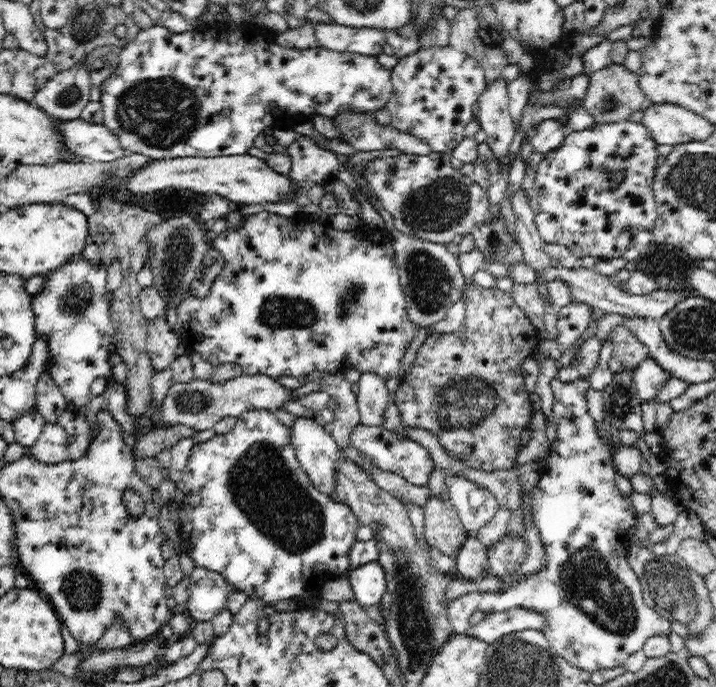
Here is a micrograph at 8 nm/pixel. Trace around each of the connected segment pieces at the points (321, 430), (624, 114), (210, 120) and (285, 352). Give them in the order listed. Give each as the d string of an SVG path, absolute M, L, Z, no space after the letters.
M309 418L296 420L290 434L297 461L320 494L334 497L338 462L342 459L336 441L321 423Z
M610 64L602 70L587 75L587 87L581 100L581 106L587 110L597 123L611 123L628 120L633 112L645 108L646 98L639 85L638 75L627 70L624 65Z
M225 21L219 27L218 32L211 29L200 29L190 27L190 30L176 34L160 25L152 25L150 28L141 29L139 33L122 48L116 68L110 76L107 76L100 83L99 100L102 102L102 124L115 134L124 150L129 154L143 154L148 158L160 160L163 158L176 157L218 157L246 154L250 148L254 147L256 136L264 133L266 129L274 129L279 126L279 119L286 114L290 116L312 117L315 115L324 118L334 119L338 114L369 114L375 116L378 110L385 108L388 99L392 97L392 83L390 80L391 70L378 63L375 56L364 56L350 52L337 52L329 50L324 46L318 46L301 50L300 48L287 48L281 46L275 40L279 33L268 33L263 39L250 41L243 23L237 24L234 21Z
M262 211L242 219L242 224L238 228L226 228L210 240L210 248L213 248L224 259L220 274L212 282L210 294L206 297L196 297L191 291L186 292L180 304L176 306L178 326L183 343L189 348L189 351L200 353L215 367L224 363L236 363L242 369L243 374L262 374L274 380L282 376L304 377L310 375L314 370L341 373L349 368L357 370L361 376L376 374L376 377L380 377L384 381L398 378L400 360L419 327L412 322L408 315L406 297L400 283L397 258L390 232L384 228L370 226L359 226L353 230L335 230L332 225L322 223L316 218L305 218L302 215L284 217Z

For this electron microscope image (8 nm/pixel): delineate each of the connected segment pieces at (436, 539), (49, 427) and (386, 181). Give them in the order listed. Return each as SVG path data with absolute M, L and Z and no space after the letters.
M430 492L426 500L421 504L424 511L423 540L429 548L453 557L468 538L460 515L449 497Z
M46 423L36 444L30 447L32 456L43 463L56 464L66 461L68 435L58 423Z
M432 152L428 156L400 153L395 157L382 156L371 160L364 172L367 185L384 210L390 212L395 229L420 240L448 245L450 242L456 242L462 235L470 233L474 227L502 217L497 211L498 206L490 208L484 189L473 178L462 175L458 165L453 162L453 157L448 153Z

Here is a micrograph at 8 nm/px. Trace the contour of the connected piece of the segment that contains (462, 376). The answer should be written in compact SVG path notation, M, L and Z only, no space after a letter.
M473 284L467 290L464 290L462 299L466 302L466 318L464 318L463 325L455 332L445 334L433 334L428 337L425 343L419 348L417 357L414 359L413 367L408 376L404 376L401 379L400 388L396 392L395 404L398 407L401 420L404 425L409 427L427 428L432 434L435 434L445 448L446 454L452 457L454 460L462 461L466 463L470 468L486 472L492 472L492 470L510 469L515 465L516 454L518 454L518 438L522 436L524 430L528 430L530 419L532 418L532 406L529 393L524 387L522 371L520 367L523 361L530 357L531 352L535 349L536 343L542 338L538 336L536 329L532 327L528 317L524 315L522 311L515 303L511 296L504 294L502 290L484 290Z

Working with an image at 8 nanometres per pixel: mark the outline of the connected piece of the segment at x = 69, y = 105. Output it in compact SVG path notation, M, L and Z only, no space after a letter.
M76 66L57 72L40 90L32 102L54 119L78 119L82 108L89 101L90 79L87 68Z

